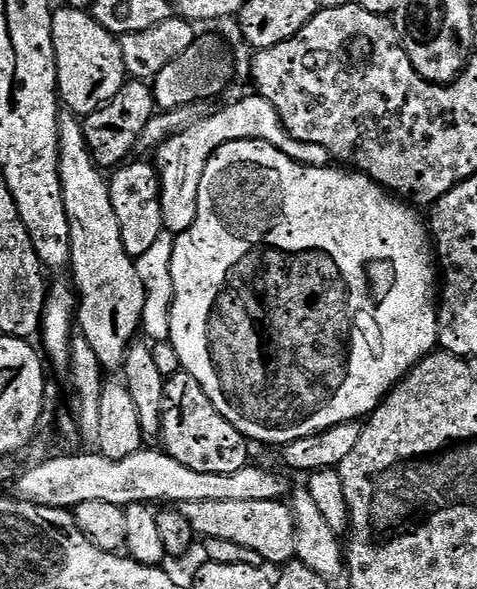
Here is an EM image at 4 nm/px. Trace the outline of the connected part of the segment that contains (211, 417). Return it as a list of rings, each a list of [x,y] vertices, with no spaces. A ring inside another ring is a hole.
[[[180,371],[168,376],[165,399],[167,404],[163,407],[161,445],[163,444],[162,448],[168,455],[177,459],[177,463],[185,463],[185,467],[193,467],[193,471],[205,471],[209,475],[229,475],[233,471],[241,471],[247,466],[249,463],[247,438],[237,431],[237,427],[233,427],[233,423],[229,423],[229,419],[225,419],[225,415],[221,415],[221,411],[217,411],[217,407],[213,407],[209,395],[205,395],[201,383],[197,383],[197,379],[193,379],[193,375]]]

